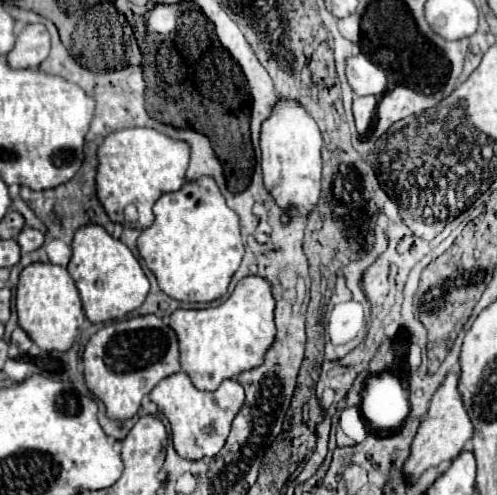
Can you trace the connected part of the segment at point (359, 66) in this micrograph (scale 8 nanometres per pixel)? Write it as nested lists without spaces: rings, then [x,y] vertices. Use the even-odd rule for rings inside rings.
[[[354,55],[346,63],[346,77],[356,95],[380,97],[386,91],[388,79],[378,64],[368,61],[364,55]]]

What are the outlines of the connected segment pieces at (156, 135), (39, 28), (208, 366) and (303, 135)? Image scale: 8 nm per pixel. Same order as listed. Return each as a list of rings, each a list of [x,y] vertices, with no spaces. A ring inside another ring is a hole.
[[[130,127],[110,133],[98,149],[98,175],[96,193],[102,201],[108,217],[114,223],[130,225],[136,229],[146,229],[154,221],[152,207],[160,195],[176,191],[186,181],[186,169],[190,161],[190,143],[182,139],[172,139],[150,127]],[[136,205],[138,221],[128,223],[124,219],[124,209]]]
[[[30,23],[26,25],[18,39],[14,49],[8,53],[8,63],[14,69],[24,67],[38,67],[50,53],[50,33],[42,23]]]
[[[250,275],[244,277],[234,293],[218,307],[176,309],[172,313],[170,327],[180,343],[180,365],[196,389],[216,391],[224,379],[232,379],[264,361],[264,353],[276,337],[272,309],[274,301],[268,283],[262,277]]]
[[[286,97],[276,101],[270,117],[262,121],[260,149],[264,185],[272,193],[276,203],[282,209],[286,209],[288,205],[302,205],[306,209],[312,209],[320,197],[322,133],[312,115],[302,107],[298,99]]]

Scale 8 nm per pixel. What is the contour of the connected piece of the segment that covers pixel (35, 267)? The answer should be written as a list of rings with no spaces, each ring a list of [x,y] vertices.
[[[32,263],[24,267],[16,291],[16,311],[20,327],[42,351],[68,351],[86,319],[78,289],[68,269],[52,263]]]

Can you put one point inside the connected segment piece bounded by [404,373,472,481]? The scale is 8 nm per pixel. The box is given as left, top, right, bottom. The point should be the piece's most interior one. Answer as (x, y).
(442, 435)

